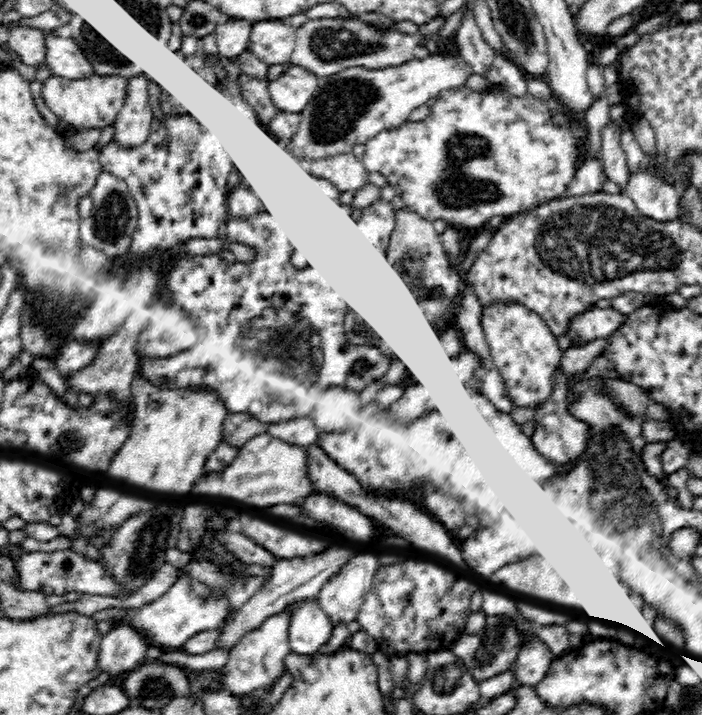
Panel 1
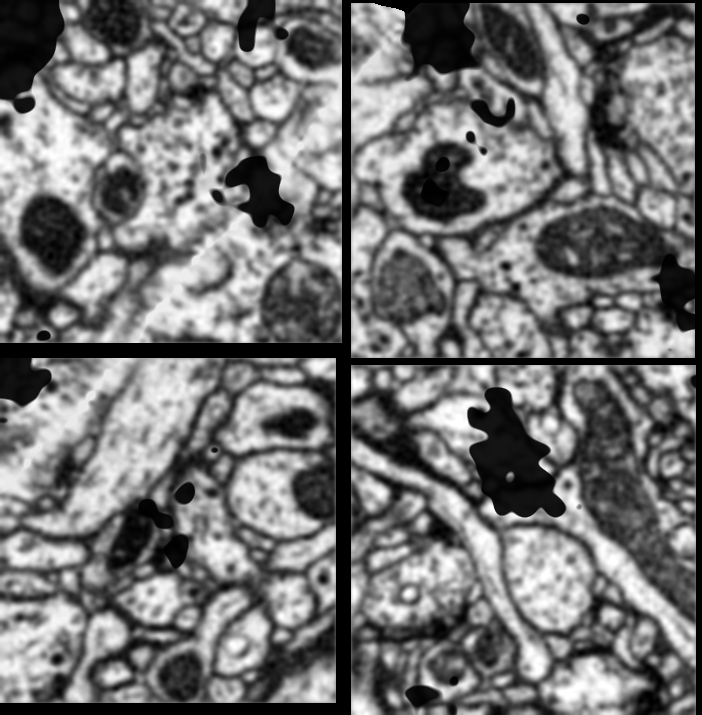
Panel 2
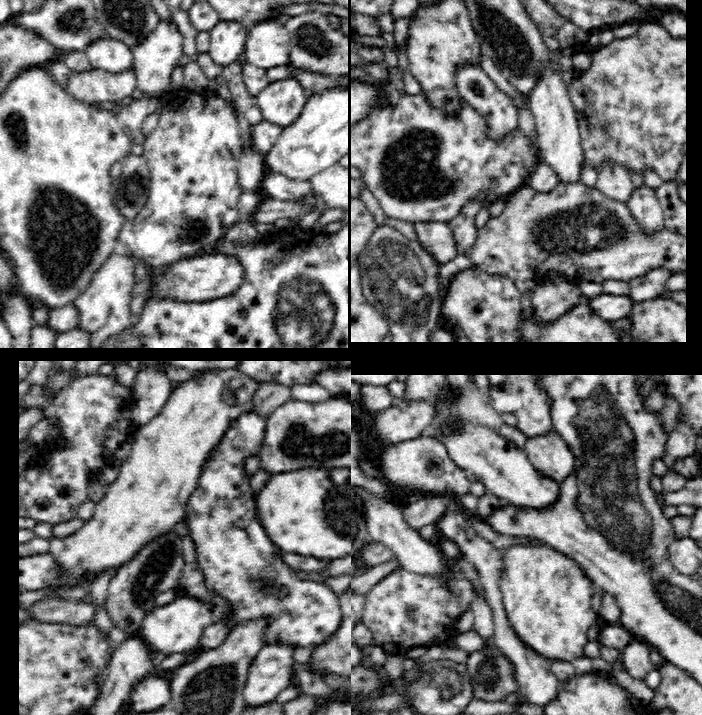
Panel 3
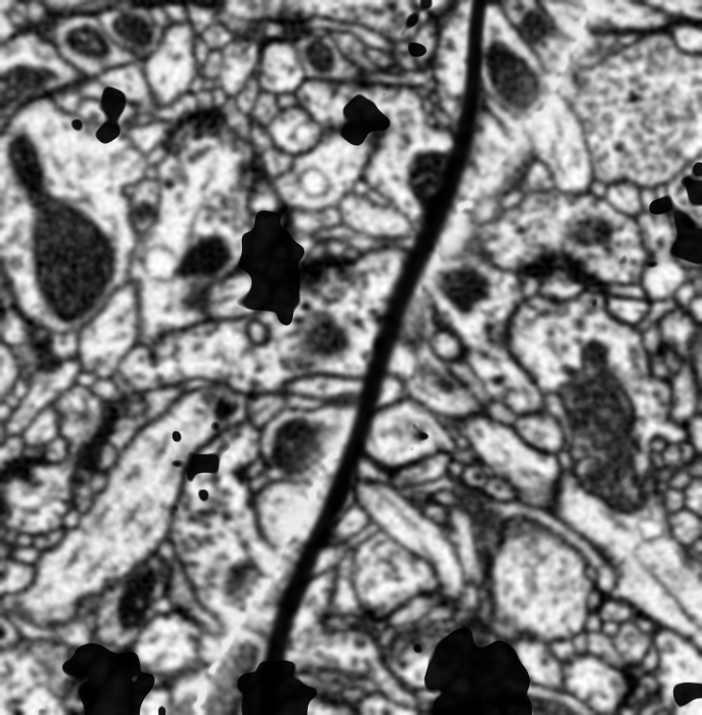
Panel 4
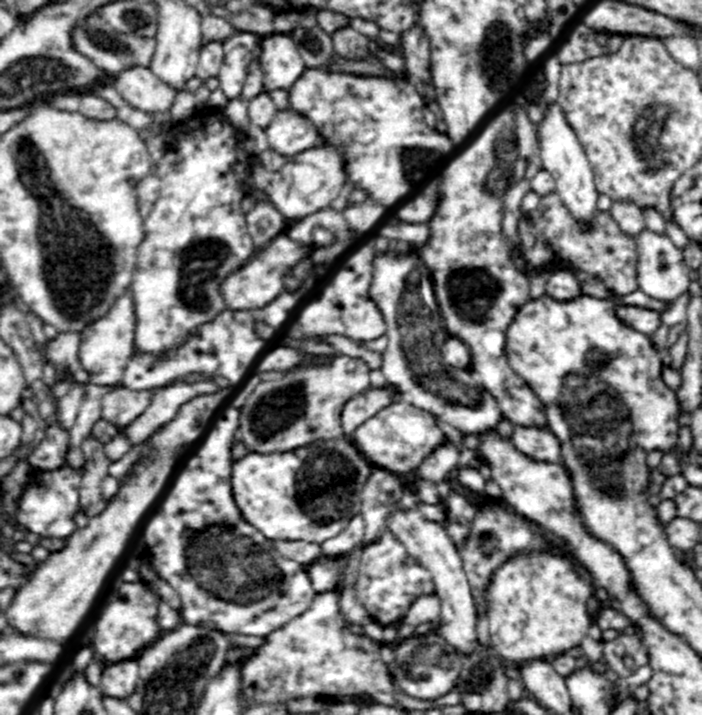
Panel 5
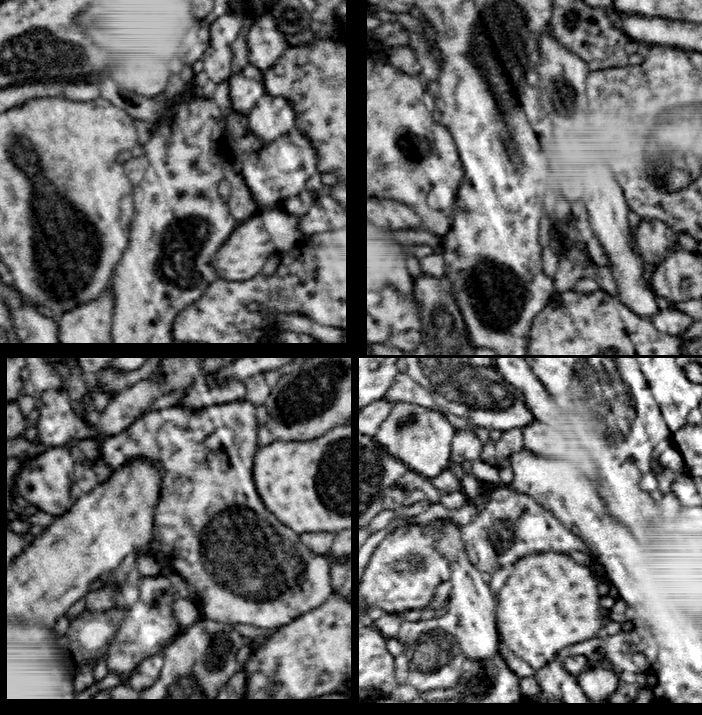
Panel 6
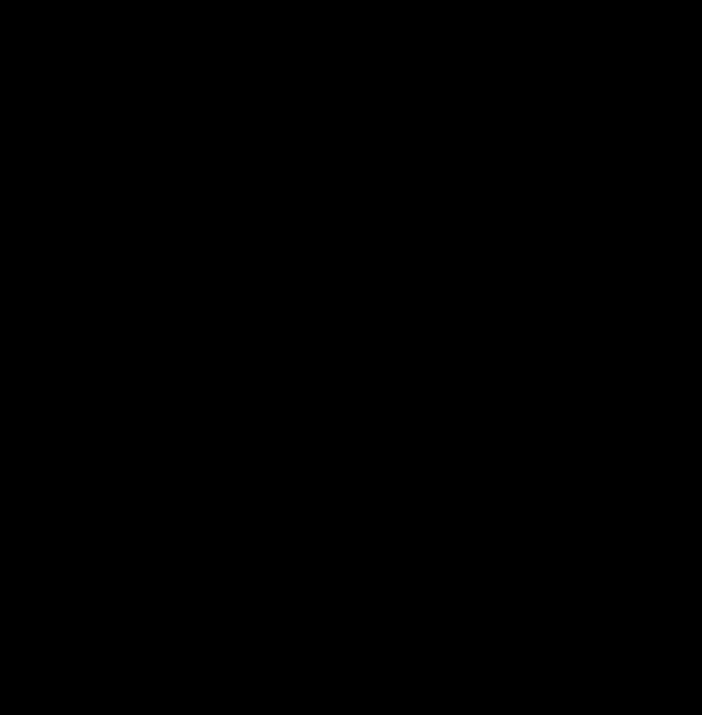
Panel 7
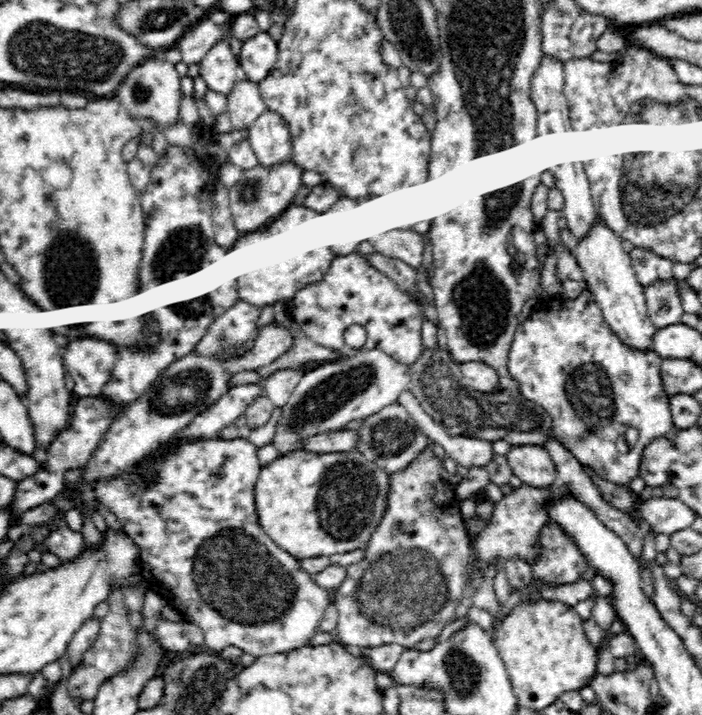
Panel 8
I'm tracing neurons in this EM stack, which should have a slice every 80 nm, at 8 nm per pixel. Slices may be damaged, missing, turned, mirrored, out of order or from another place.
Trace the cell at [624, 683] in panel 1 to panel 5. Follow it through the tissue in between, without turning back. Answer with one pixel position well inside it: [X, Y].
[593, 694]

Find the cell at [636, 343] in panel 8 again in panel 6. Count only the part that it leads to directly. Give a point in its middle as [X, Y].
[607, 208]

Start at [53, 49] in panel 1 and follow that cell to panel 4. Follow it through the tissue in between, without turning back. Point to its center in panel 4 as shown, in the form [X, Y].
[127, 82]

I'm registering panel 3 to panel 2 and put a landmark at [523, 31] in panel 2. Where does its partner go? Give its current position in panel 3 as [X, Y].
[509, 19]

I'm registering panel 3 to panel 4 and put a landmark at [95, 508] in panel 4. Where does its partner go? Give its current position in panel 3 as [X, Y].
[109, 500]

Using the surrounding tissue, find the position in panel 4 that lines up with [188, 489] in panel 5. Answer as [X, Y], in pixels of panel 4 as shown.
[213, 513]

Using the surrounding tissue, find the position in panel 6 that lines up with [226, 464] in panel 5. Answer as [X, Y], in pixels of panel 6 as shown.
[246, 458]

